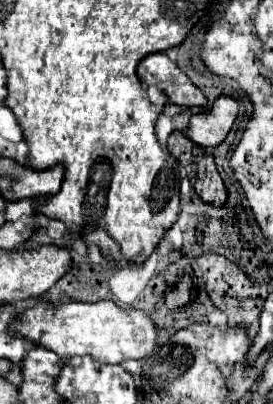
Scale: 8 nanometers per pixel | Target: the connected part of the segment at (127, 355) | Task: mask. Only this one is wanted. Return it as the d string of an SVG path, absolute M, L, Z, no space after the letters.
M97 301L97 303L63 303L55 313L51 309L39 309L39 305L27 309L27 321L23 321L23 333L37 339L37 333L47 349L53 349L59 357L69 359L75 355L91 355L97 361L107 363L123 363L127 359L143 359L153 355L157 345L157 327L151 317L141 309L123 309L113 301Z

